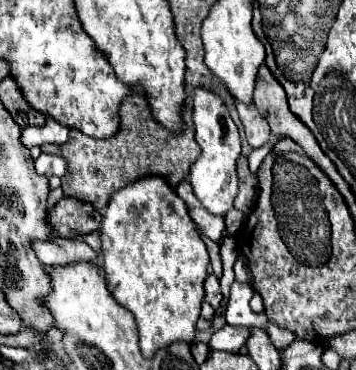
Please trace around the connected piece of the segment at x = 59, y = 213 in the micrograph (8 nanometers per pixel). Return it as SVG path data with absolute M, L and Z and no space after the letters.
M60 199L48 211L48 225L58 237L82 237L100 229L102 215L92 209L92 205L76 199Z

